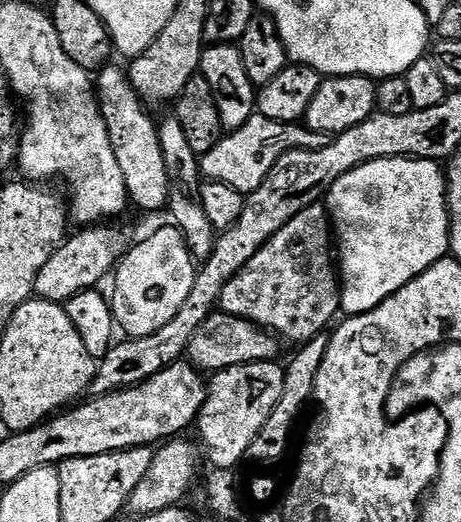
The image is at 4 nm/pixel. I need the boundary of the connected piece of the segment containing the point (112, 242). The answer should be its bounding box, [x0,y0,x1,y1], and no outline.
[33,224,130,304]

